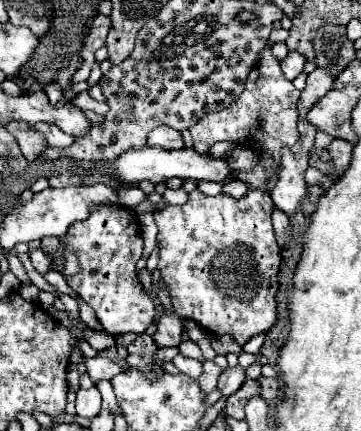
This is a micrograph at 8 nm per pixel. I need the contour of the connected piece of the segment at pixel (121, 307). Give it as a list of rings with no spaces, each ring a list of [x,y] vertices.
[[[96,205],[90,209],[90,217],[86,221],[76,221],[76,225],[68,229],[68,237],[82,267],[82,271],[72,277],[72,289],[96,311],[106,333],[142,335],[154,321],[156,309],[154,301],[136,279],[136,263],[142,257],[142,237],[138,233],[136,215],[126,207]]]

